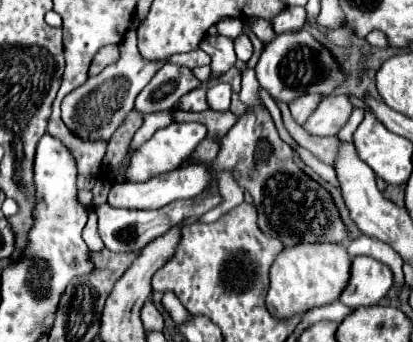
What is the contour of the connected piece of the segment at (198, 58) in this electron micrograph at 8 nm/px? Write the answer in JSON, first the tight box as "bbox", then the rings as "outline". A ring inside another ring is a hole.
{"bbox":[169,49,209,69],"outline":[[[197,49],[197,51],[191,51],[191,53],[179,53],[179,55],[173,55],[169,59],[171,63],[177,63],[177,65],[183,65],[183,67],[189,67],[189,69],[195,69],[199,65],[209,65],[209,57]]]}

